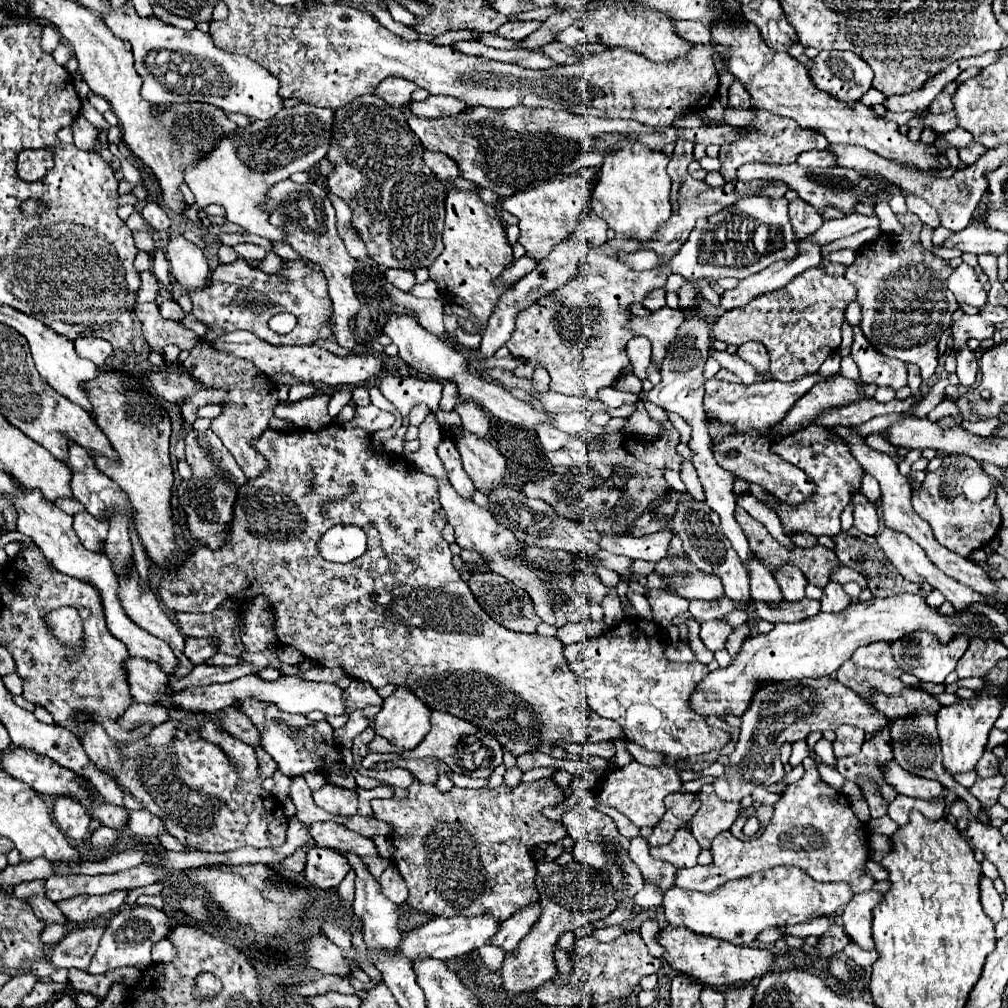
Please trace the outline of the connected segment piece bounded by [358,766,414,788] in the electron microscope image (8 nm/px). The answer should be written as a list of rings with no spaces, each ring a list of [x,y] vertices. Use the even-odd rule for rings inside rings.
[[[361,766],[358,769],[358,773],[376,779],[379,782],[391,784],[393,786],[402,786],[408,788],[414,781],[414,777],[410,771],[404,768],[389,768],[383,771],[375,771],[372,768],[365,768]]]

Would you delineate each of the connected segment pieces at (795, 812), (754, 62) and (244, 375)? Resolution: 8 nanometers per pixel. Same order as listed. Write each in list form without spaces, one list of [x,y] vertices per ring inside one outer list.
[[[806,758],[802,766],[806,768],[804,778],[786,788],[786,792],[774,804],[772,822],[762,834],[744,842],[730,830],[720,832],[710,848],[714,862],[710,866],[698,864],[678,870],[674,886],[684,890],[712,892],[720,884],[734,878],[744,878],[752,872],[774,866],[798,866],[818,882],[846,882],[854,894],[870,890],[874,880],[864,876],[864,864],[868,860],[866,824],[854,816],[844,794],[838,794],[828,784],[824,784],[812,758]]]
[[[744,16],[740,20],[744,20],[744,22],[714,24],[710,28],[710,32],[712,32],[712,38],[730,52],[728,70],[750,92],[754,108],[792,118],[800,128],[822,134],[830,144],[864,146],[882,158],[894,160],[904,166],[912,166],[920,172],[944,170],[944,166],[940,166],[936,160],[936,156],[940,156],[942,152],[934,144],[926,144],[922,140],[918,140],[918,142],[908,140],[904,134],[898,132],[896,122],[882,120],[880,116],[876,116],[874,110],[870,110],[862,102],[842,104],[836,98],[832,98],[830,94],[816,90],[808,78],[804,64],[794,60],[790,54],[780,54],[780,52],[774,52],[772,48],[768,48],[764,38],[760,36],[760,30],[752,22],[748,22]]]
[[[200,340],[190,350],[190,356],[182,362],[182,366],[190,376],[202,382],[204,388],[226,392],[226,398],[222,400],[222,414],[212,420],[212,432],[236,458],[246,478],[260,476],[260,472],[264,472],[266,468],[266,462],[258,452],[254,452],[254,448],[250,448],[248,442],[268,428],[268,420],[272,418],[278,404],[278,386],[272,382],[272,378],[264,376],[250,360],[238,360],[232,354],[216,352],[216,348],[212,348],[212,344],[208,344],[206,340]]]

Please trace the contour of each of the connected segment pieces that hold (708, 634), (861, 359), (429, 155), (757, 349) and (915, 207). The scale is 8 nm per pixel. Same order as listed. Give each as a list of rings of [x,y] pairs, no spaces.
[[[710,620],[702,624],[700,638],[708,650],[722,650],[730,632],[732,632],[732,626],[726,620]]]
[[[854,326],[852,358],[858,364],[862,382],[876,384],[876,386],[888,386],[894,390],[908,386],[906,364],[874,350],[858,326]]]
[[[426,150],[426,152],[424,152],[424,164],[428,164],[428,168],[430,168],[436,176],[440,176],[440,178],[444,178],[444,180],[448,180],[448,178],[458,178],[458,176],[460,176],[456,162],[454,162],[452,158],[444,156],[442,152],[430,152],[430,150]]]
[[[746,342],[738,348],[738,356],[746,362],[750,362],[758,376],[762,376],[762,380],[768,380],[768,374],[770,374],[770,358],[768,358],[768,352],[762,344],[758,342]]]
[[[908,194],[906,196],[906,206],[912,214],[916,214],[926,226],[930,228],[938,228],[940,226],[940,216],[936,212],[936,208],[932,208],[924,198],[918,198],[918,196],[912,196]]]

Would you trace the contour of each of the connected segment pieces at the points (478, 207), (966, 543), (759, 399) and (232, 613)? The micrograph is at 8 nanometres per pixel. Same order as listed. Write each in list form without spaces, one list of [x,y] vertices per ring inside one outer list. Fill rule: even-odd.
[[[448,188],[446,224],[444,224],[442,240],[444,240],[444,252],[432,262],[430,278],[438,284],[440,296],[452,300],[462,308],[468,308],[476,316],[474,322],[460,318],[458,320],[460,326],[464,330],[470,330],[474,324],[478,324],[482,332],[496,306],[496,300],[500,298],[500,294],[506,292],[506,288],[494,288],[492,284],[498,278],[498,274],[502,274],[502,270],[514,262],[512,248],[506,242],[506,232],[502,228],[502,222],[496,210],[484,204],[476,192]],[[456,300],[464,300],[464,302],[456,302]]]
[[[944,456],[940,468],[926,476],[922,490],[912,494],[912,506],[932,526],[934,538],[964,558],[994,540],[1002,526],[1000,508],[996,506],[996,478],[988,476],[982,464],[970,456]]]
[[[818,372],[812,376],[802,376],[800,380],[794,380],[794,382],[768,380],[768,382],[756,382],[752,386],[730,384],[730,382],[724,382],[718,378],[710,378],[710,380],[706,380],[704,410],[710,416],[718,418],[720,422],[736,424],[736,428],[758,428],[760,432],[766,432],[768,428],[778,424],[788,414],[788,410],[794,406],[794,402],[800,396],[804,396],[812,386],[816,386],[818,382],[824,382],[824,380],[828,380],[828,378]]]
[[[230,600],[210,614],[176,612],[176,622],[184,636],[216,640],[218,652],[222,654],[240,656],[240,652],[244,652],[244,644],[240,642],[240,617],[236,604]]]

